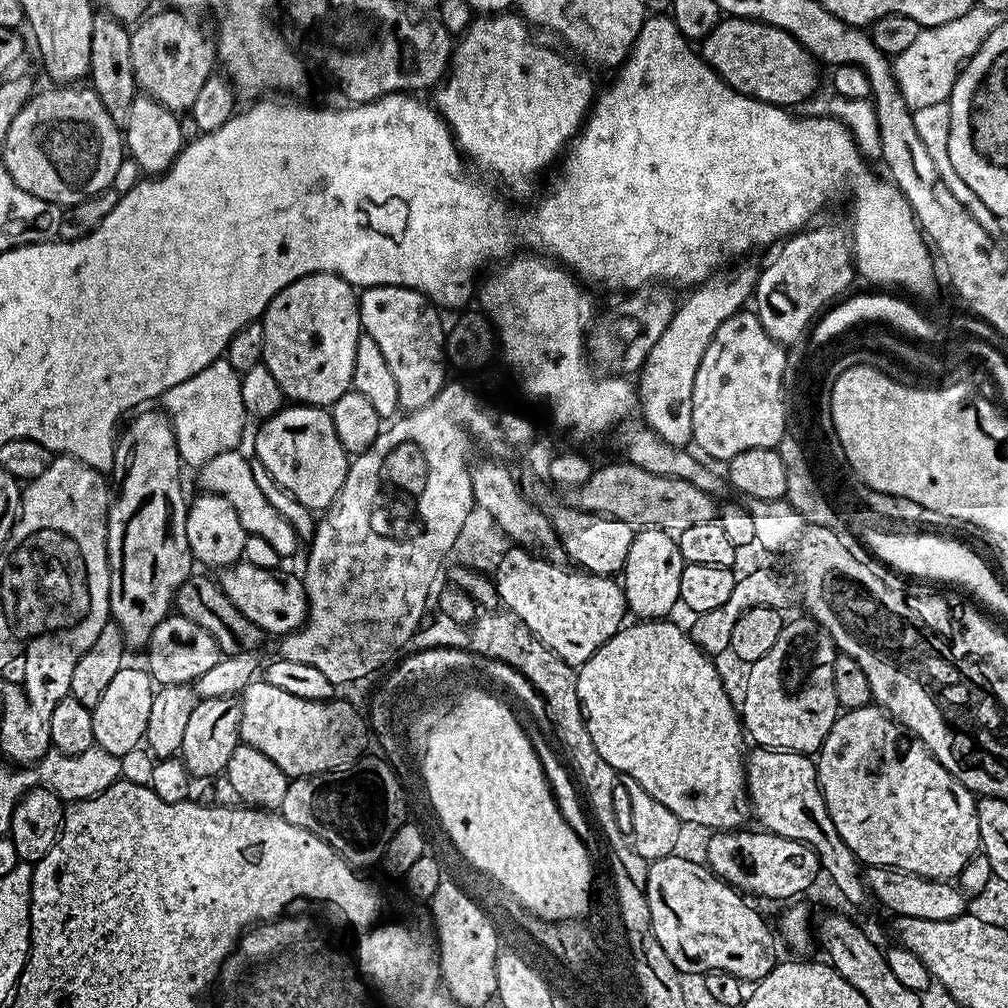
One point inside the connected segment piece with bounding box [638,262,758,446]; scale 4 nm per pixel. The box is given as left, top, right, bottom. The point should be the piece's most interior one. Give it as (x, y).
(667, 377)

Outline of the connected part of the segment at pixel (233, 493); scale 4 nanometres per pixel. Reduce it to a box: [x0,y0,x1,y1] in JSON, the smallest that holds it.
[198,450,302,558]

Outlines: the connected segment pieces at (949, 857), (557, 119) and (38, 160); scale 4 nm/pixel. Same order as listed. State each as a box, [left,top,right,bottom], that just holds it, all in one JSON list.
[[818,706,981,882],[434,14,598,196],[2,86,126,206]]

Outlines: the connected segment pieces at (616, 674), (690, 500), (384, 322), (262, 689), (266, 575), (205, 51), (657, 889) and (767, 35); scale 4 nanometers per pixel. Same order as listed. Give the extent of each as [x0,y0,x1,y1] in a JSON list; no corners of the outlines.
[[576,619,750,830],[567,463,714,537],[358,286,446,410],[240,678,366,778],[219,562,308,638],[130,8,218,114],[644,854,778,982],[702,19,821,104]]

